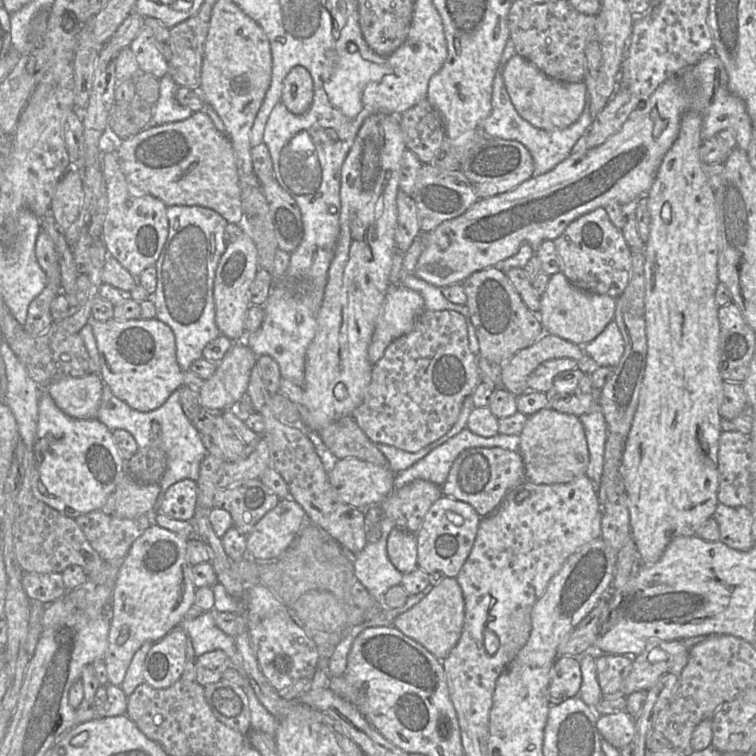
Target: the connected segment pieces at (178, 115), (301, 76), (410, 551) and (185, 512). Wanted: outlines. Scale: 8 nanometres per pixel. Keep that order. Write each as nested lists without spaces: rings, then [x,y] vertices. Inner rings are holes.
[[[169,74],[163,76],[159,82],[159,98],[152,107],[152,117],[144,129],[183,121],[193,114],[190,109],[177,102],[175,93],[179,86]]]
[[[302,66],[293,67],[283,80],[282,103],[296,115],[304,114],[313,101],[313,79]]]
[[[394,527],[387,538],[387,555],[402,574],[417,567],[417,539],[412,532]]]
[[[183,479],[167,489],[159,513],[176,520],[192,521],[197,508],[197,499],[197,482]]]

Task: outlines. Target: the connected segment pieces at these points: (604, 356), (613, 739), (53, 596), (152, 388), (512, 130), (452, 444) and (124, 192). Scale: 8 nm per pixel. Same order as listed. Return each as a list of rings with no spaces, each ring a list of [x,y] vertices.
[[[614,320],[594,340],[582,346],[595,367],[612,368],[620,362],[624,347],[623,336]]]
[[[626,711],[601,715],[596,728],[602,738],[618,749],[632,743],[635,736],[635,719]]]
[[[24,573],[22,586],[30,600],[50,604],[67,593],[62,573]]]
[[[90,318],[96,346],[100,358],[100,377],[118,399],[124,401],[132,409],[149,412],[158,409],[178,388],[187,386],[200,390],[204,380],[188,370],[182,371],[176,359],[175,336],[172,329],[160,320],[117,320],[98,321]]]
[[[498,68],[493,81],[491,103],[491,113],[482,123],[483,132],[487,137],[515,140],[523,144],[532,156],[534,175],[544,174],[564,161],[570,155],[575,143],[583,134],[587,133],[593,121],[589,107],[589,99],[587,99],[587,104],[585,105],[581,116],[569,127],[555,131],[546,131],[534,127],[524,120],[515,110],[506,90],[502,73],[499,72]]]
[[[464,428],[409,468],[397,472],[394,477],[394,489],[399,489],[415,480],[430,481],[442,487],[453,462],[464,450],[473,447],[499,447],[516,451],[519,444],[518,435],[498,433],[492,437],[482,437]]]
[[[104,152],[101,170],[105,180],[107,210],[102,226],[101,239],[108,256],[114,257],[137,279],[159,258],[169,232],[167,206],[158,198],[134,191],[120,169],[118,153]]]

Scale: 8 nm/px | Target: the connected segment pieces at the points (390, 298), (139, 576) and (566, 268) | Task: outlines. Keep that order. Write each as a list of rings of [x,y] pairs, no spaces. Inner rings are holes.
[[[399,284],[389,289],[368,347],[368,357],[371,364],[376,364],[382,358],[392,341],[412,330],[417,316],[424,310],[424,299],[417,291]]]
[[[156,523],[147,528],[131,545],[124,557],[112,593],[112,617],[108,634],[105,665],[109,683],[120,687],[136,651],[146,642],[157,642],[177,627],[186,612],[194,605],[196,587],[192,580],[192,566],[187,558],[187,541]]]
[[[597,208],[575,219],[553,242],[561,260],[561,272],[574,286],[613,298],[623,294],[631,276],[631,248],[604,208]]]

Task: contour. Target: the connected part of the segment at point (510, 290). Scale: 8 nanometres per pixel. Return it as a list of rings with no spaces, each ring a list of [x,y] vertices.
[[[495,267],[479,270],[470,275],[461,285],[467,296],[466,306],[479,343],[478,357],[482,357],[490,363],[504,365],[514,354],[531,346],[546,333],[539,314],[533,313],[525,305],[509,281],[506,272]]]

